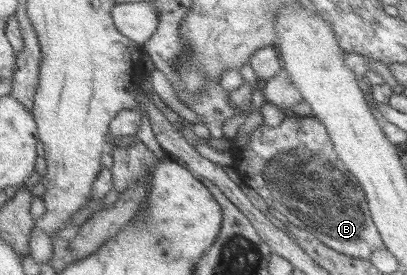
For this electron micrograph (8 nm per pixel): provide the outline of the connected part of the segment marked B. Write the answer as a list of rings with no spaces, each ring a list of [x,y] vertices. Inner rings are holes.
[[[286,113],[286,118],[284,118],[282,123],[278,124],[278,126],[270,127],[264,123],[261,124],[250,133],[250,138],[248,138],[244,146],[233,146],[233,148],[231,148],[231,152],[233,154],[234,161],[228,170],[238,180],[238,182],[246,190],[260,193],[261,197],[264,197],[264,191],[268,191],[268,197],[266,197],[265,201],[270,199],[270,203],[278,201],[280,205],[284,205],[284,207],[286,207],[292,215],[296,215],[296,217],[304,223],[305,230],[316,236],[316,238],[318,238],[324,245],[328,245],[328,247],[331,247],[331,249],[334,249],[341,255],[357,259],[369,259],[373,255],[374,251],[377,251],[377,249],[384,249],[385,246],[383,245],[383,241],[381,240],[380,234],[372,221],[364,192],[358,185],[356,179],[354,179],[354,176],[344,167],[344,165],[342,165],[342,161],[338,159],[337,153],[333,148],[333,143],[327,133],[327,129],[324,127],[323,123],[320,123],[320,120],[314,119],[312,116],[300,117]]]

